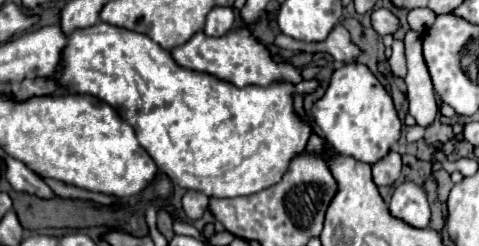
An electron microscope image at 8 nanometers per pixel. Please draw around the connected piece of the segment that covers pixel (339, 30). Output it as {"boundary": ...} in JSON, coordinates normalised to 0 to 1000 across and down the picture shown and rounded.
{"boundary":[[[701,98],[676,171],[651,179],[651,211],[685,211],[710,252],[735,252],[752,220],[752,203],[731,171],[727,122],[714,98]]]}

